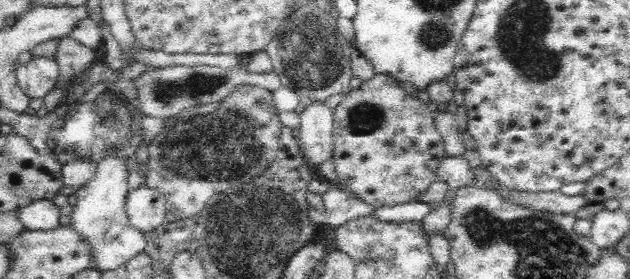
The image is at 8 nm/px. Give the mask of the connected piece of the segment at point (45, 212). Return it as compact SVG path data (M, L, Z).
M39 200L16 209L18 220L26 230L50 231L60 226L60 207L52 200Z

